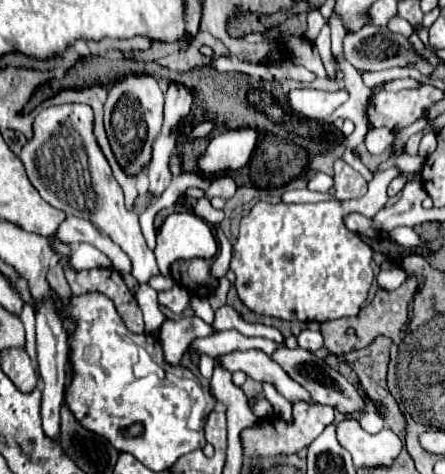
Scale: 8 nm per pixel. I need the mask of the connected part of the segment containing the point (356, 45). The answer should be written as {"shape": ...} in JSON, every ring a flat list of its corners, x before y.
{"shape":[[366,25,360,33,348,33,344,39,344,55,356,69,364,71,404,67,420,61,404,35,396,35,388,27,378,25]]}

